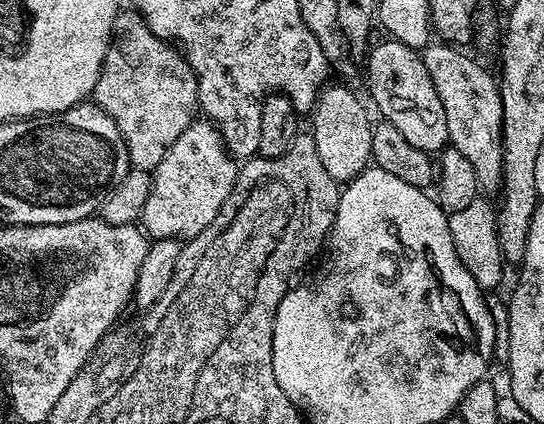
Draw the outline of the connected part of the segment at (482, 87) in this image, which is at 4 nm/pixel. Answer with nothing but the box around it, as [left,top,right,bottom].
[420,41,503,192]

